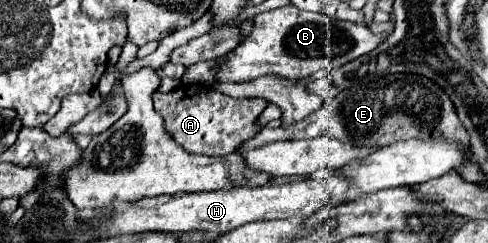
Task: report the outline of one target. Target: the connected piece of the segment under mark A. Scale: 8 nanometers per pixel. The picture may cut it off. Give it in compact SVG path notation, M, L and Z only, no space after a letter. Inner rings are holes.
M184 85L170 93L156 91L152 95L156 113L164 119L166 133L186 151L202 155L228 155L236 147L260 131L256 127L256 117L268 105L266 99L234 99L224 93L212 91L214 95L200 93L200 85ZM206 99L206 101L204 101Z

